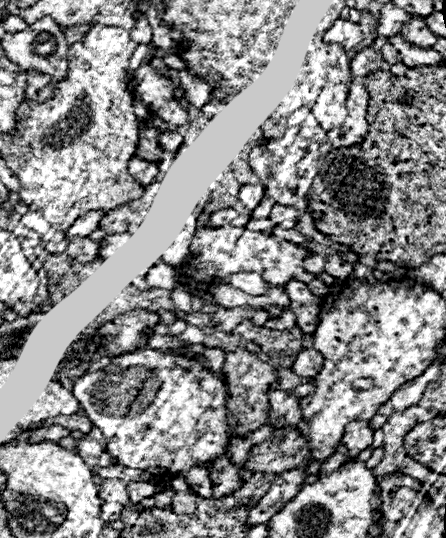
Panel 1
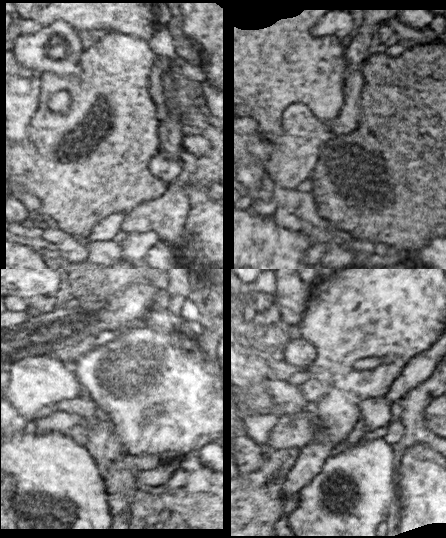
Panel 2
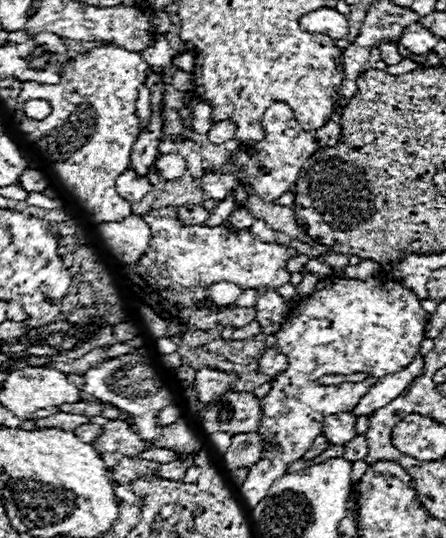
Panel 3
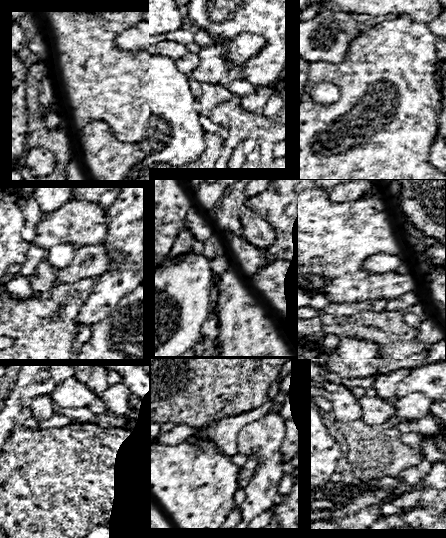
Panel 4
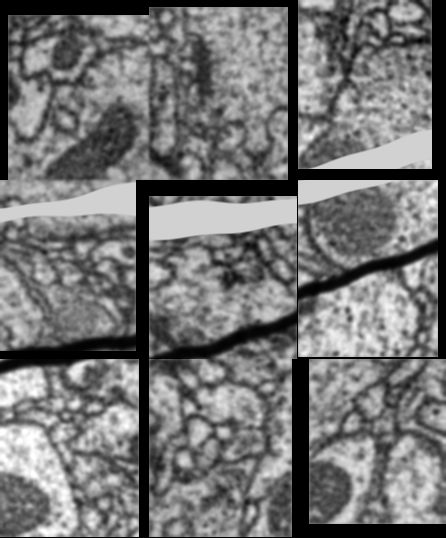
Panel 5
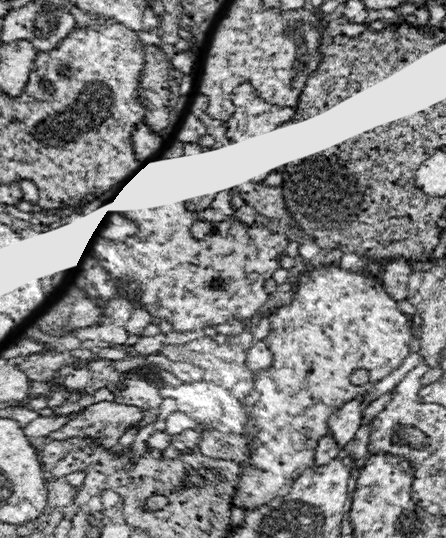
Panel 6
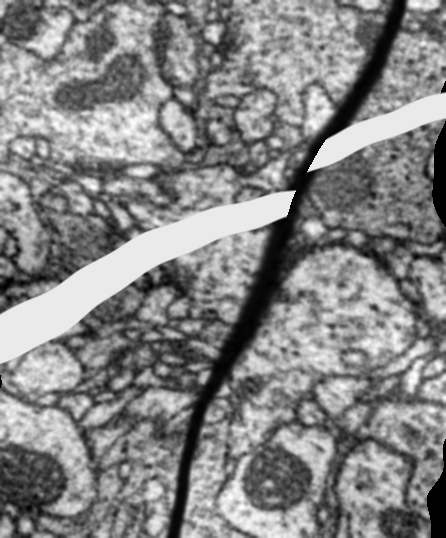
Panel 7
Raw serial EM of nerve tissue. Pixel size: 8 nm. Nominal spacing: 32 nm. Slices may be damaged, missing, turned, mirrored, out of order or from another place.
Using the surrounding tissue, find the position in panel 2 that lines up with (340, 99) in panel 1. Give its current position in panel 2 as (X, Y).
(335, 89)

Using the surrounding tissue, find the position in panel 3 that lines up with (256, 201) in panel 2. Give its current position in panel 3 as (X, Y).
(227, 218)

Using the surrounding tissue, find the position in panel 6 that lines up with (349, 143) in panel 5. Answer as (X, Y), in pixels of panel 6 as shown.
(330, 156)

